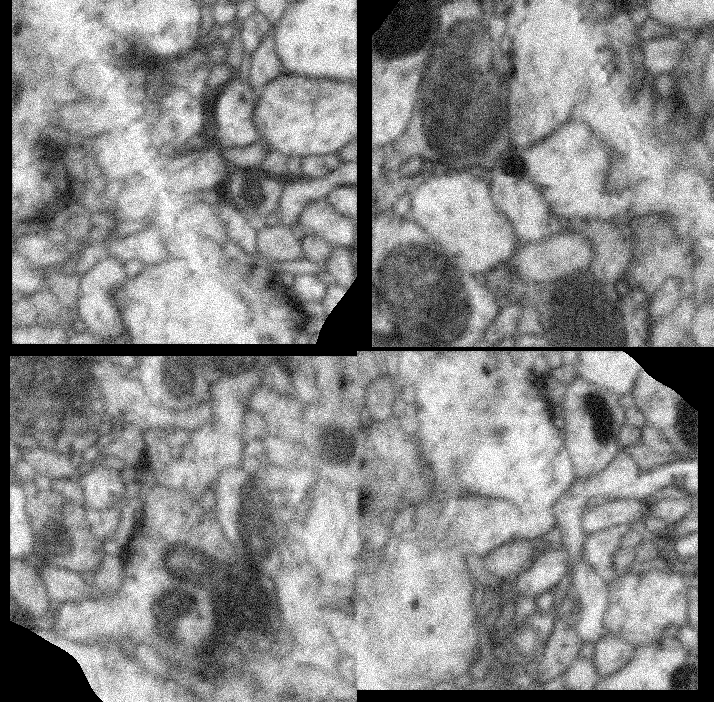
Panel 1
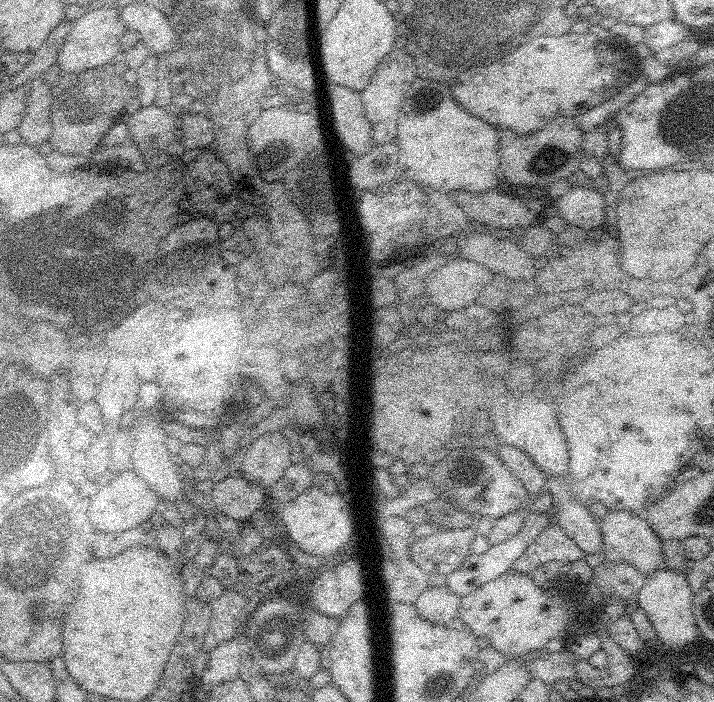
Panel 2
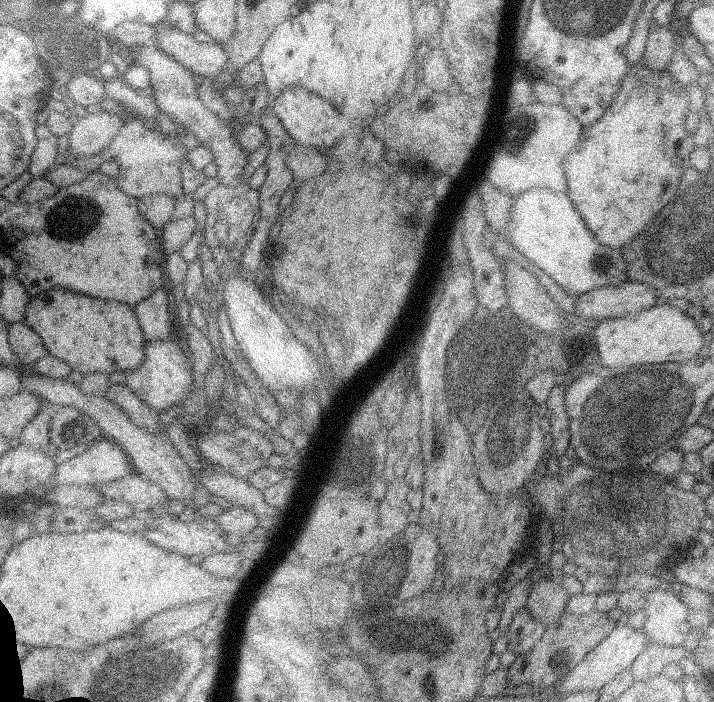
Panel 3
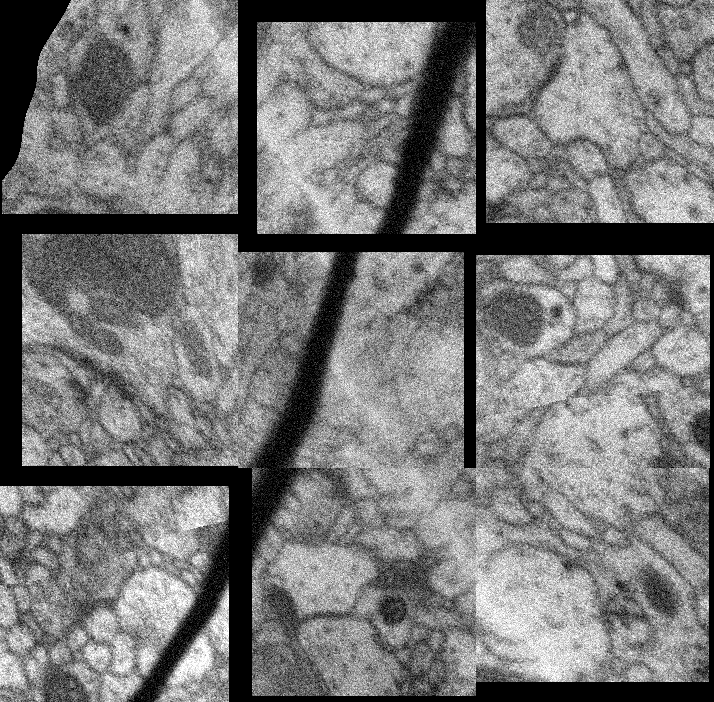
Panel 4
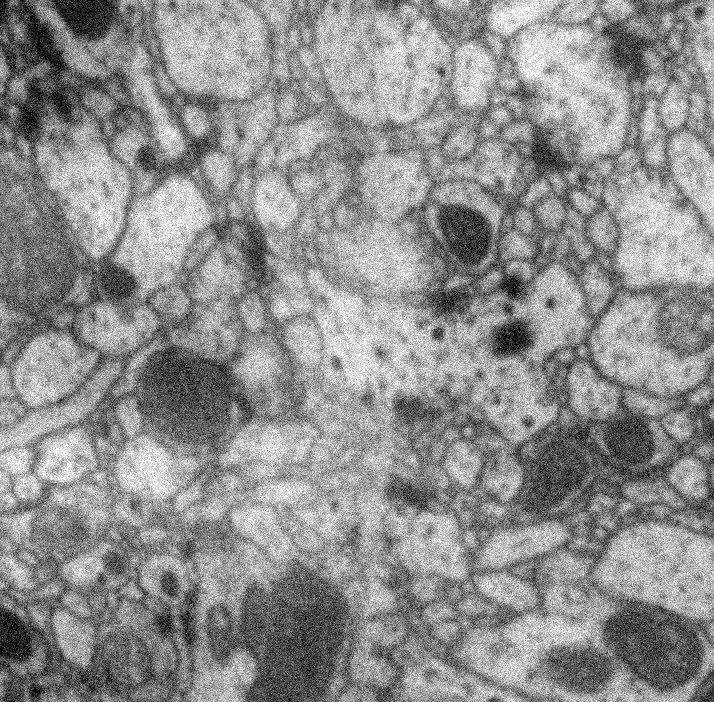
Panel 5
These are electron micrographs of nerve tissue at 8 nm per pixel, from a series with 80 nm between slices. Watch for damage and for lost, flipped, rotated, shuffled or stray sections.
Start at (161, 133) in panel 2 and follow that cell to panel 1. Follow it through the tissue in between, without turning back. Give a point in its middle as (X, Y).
(102, 486)

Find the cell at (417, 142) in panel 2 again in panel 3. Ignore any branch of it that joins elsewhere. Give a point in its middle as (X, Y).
(553, 237)

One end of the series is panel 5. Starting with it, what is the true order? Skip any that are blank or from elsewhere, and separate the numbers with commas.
5, 4, 2, 1, 3

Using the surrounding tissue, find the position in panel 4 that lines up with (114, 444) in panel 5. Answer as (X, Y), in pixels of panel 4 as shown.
(179, 568)

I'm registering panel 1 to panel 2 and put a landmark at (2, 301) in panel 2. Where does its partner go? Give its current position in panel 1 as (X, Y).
(219, 691)

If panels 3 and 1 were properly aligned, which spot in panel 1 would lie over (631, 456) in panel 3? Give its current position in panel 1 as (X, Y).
(409, 330)

